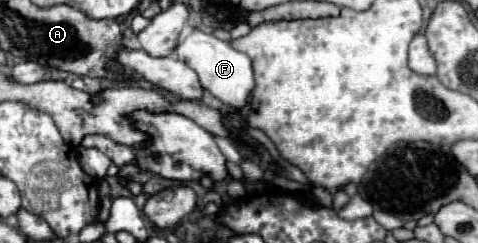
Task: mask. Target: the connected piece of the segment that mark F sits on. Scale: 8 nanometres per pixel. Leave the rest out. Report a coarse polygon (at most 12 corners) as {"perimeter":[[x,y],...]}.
{"perimeter":[[194,29],[176,55],[236,111],[256,89],[246,53]]}

